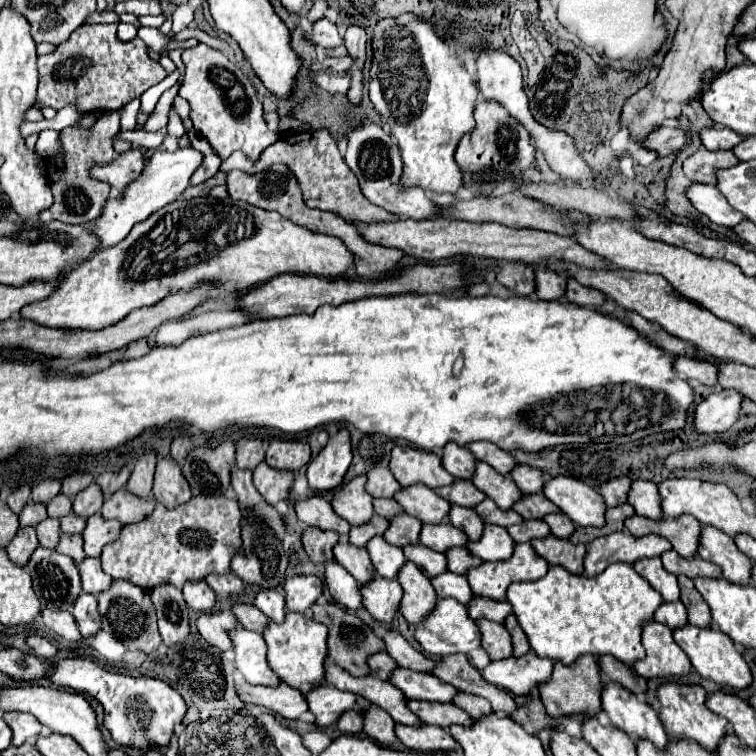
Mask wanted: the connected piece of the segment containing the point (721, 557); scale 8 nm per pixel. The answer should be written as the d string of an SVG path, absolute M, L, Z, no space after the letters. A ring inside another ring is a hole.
M704 526L700 534L700 546L696 550L708 562L714 562L722 568L722 576L736 584L748 584L752 572L752 560L746 554L740 554L732 538L714 526Z

